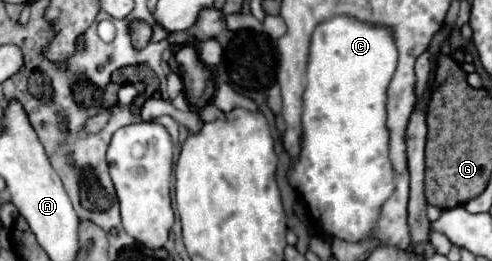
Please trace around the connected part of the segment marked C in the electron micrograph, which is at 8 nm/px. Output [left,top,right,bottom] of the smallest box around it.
[288,16,398,242]

